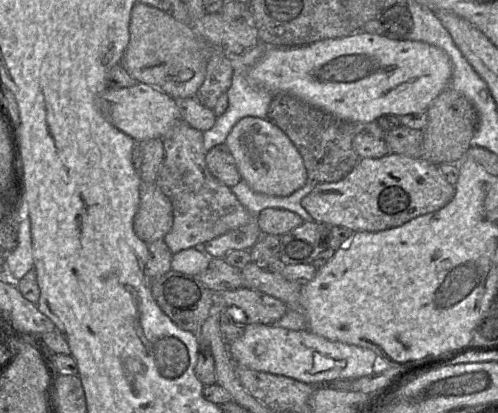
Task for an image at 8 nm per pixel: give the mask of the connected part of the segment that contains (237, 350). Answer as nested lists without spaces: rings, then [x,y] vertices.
[[[247,324],[242,336],[227,346],[238,366],[286,376],[310,385],[355,380],[371,375],[377,357],[371,349],[330,341],[309,330],[288,330],[268,324]]]

